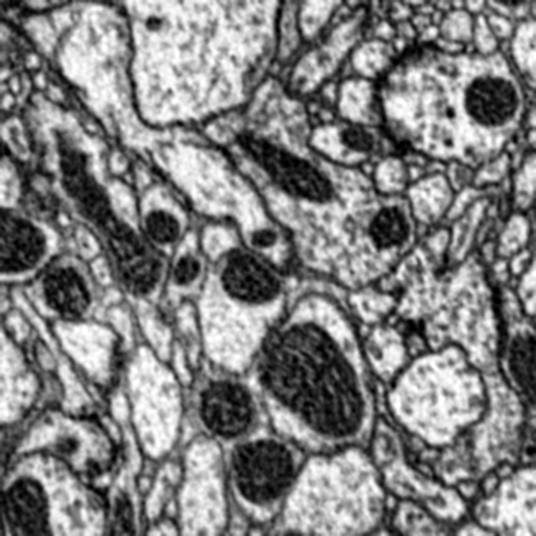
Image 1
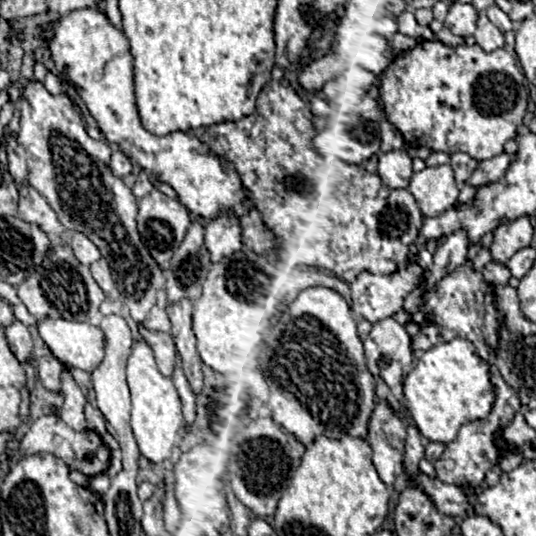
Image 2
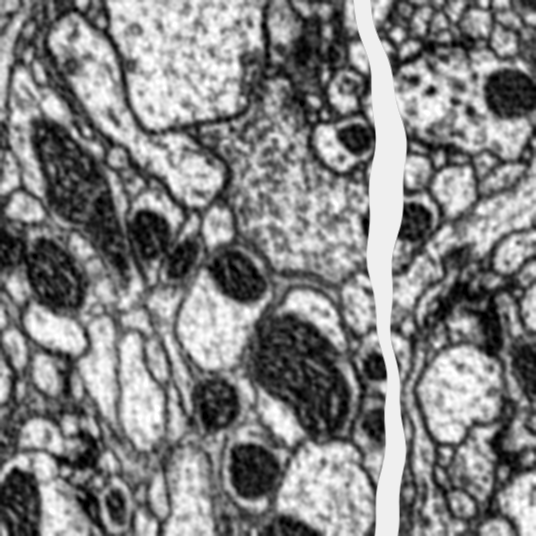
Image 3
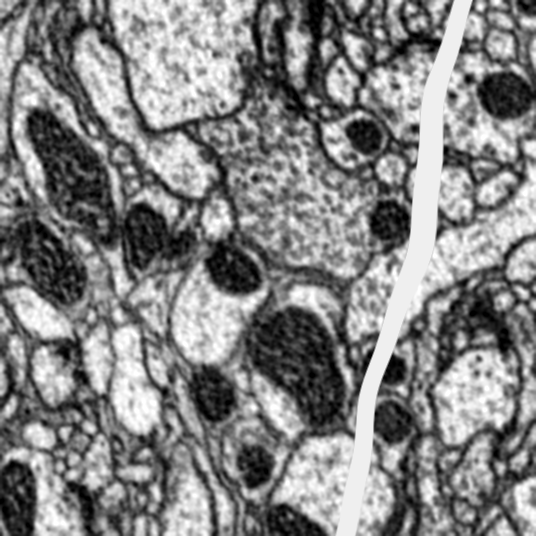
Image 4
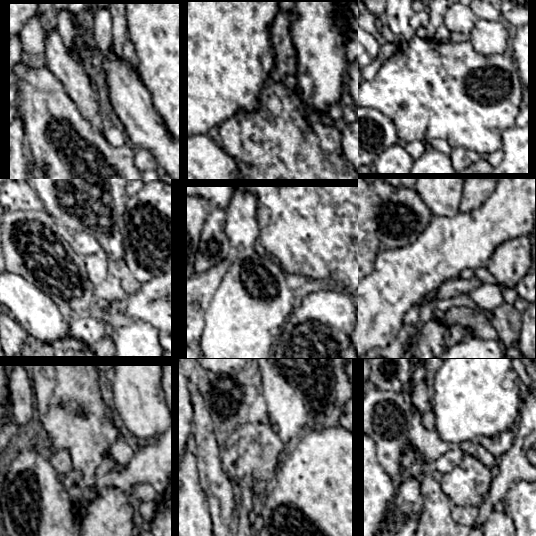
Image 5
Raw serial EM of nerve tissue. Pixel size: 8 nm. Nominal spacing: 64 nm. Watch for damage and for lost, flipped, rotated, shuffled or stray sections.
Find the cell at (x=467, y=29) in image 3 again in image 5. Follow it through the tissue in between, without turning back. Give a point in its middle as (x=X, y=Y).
(x=459, y=19)

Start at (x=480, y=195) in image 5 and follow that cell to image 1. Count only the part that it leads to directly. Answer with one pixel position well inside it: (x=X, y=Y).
(x=492, y=173)

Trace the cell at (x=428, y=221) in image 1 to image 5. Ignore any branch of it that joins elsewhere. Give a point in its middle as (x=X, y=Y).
(x=440, y=184)

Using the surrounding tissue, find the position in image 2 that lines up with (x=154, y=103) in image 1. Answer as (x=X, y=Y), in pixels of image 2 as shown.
(x=153, y=108)

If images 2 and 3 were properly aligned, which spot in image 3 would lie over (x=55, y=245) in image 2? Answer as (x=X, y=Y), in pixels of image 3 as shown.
(x=48, y=241)

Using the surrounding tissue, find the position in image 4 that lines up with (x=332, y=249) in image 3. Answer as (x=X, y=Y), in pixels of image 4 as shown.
(x=341, y=247)

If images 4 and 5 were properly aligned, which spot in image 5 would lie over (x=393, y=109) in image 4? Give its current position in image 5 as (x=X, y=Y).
(x=394, y=105)

